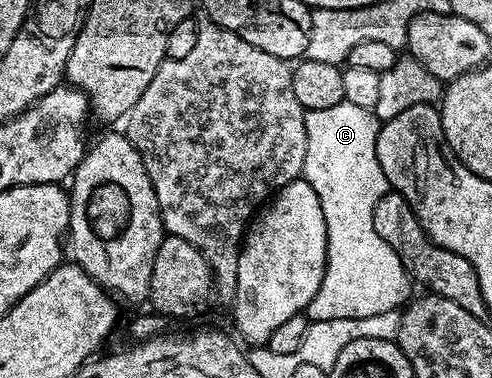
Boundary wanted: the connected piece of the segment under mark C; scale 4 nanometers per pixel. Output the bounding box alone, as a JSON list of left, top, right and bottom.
[302,99,413,320]

